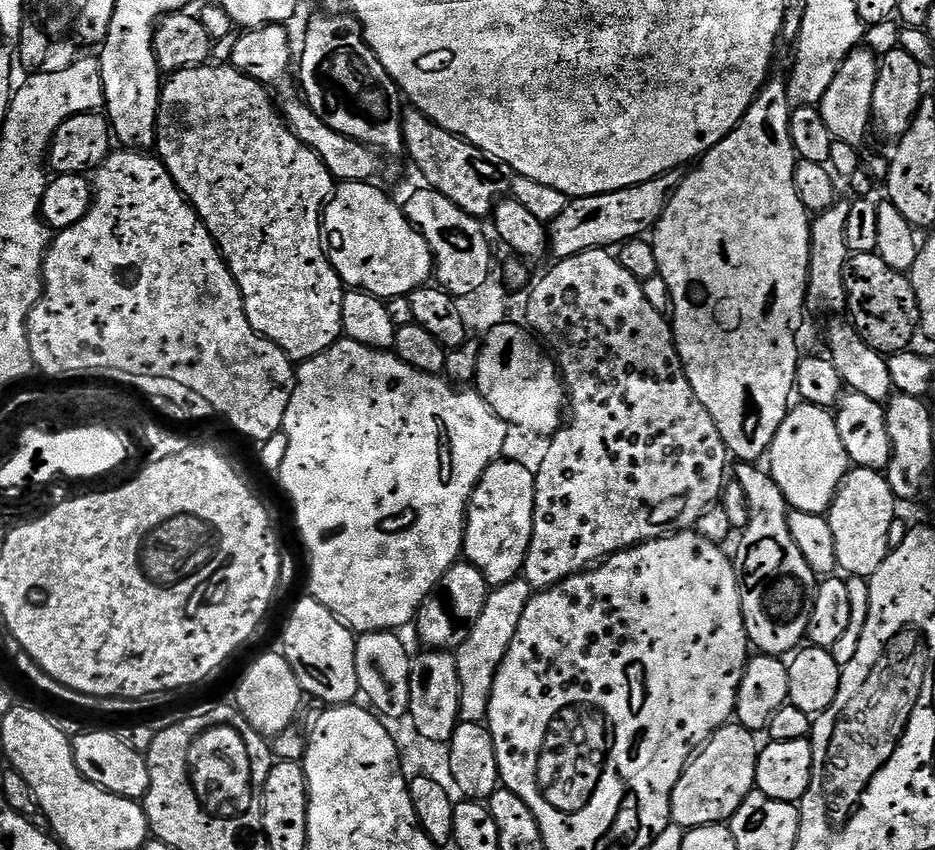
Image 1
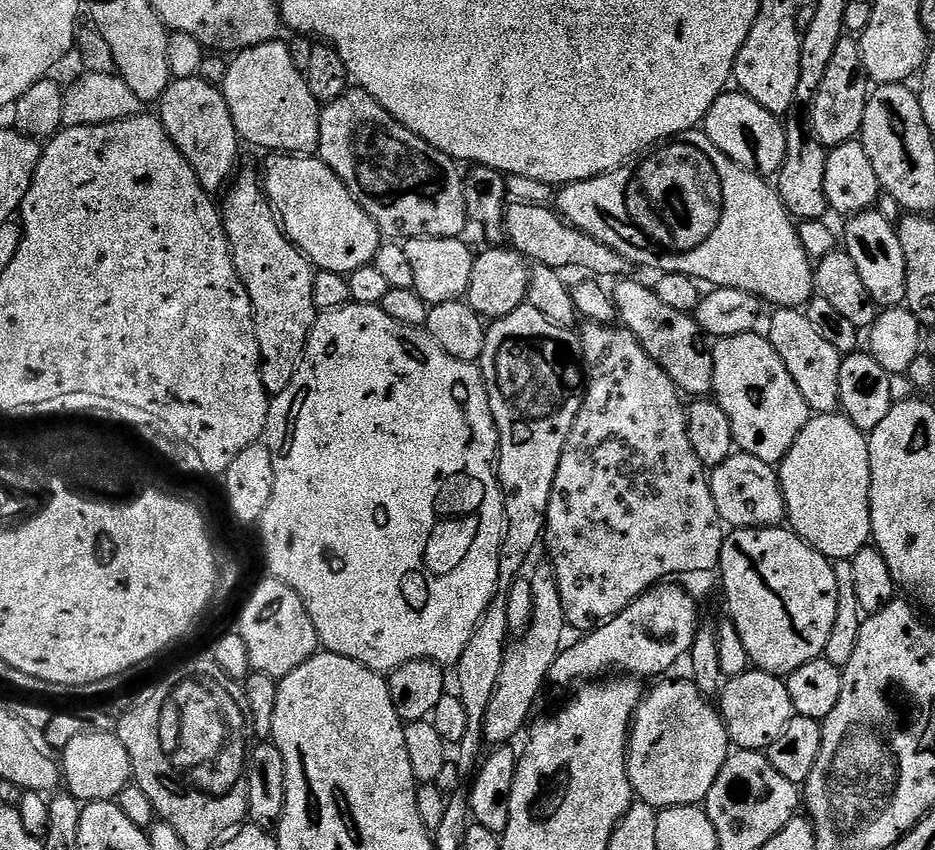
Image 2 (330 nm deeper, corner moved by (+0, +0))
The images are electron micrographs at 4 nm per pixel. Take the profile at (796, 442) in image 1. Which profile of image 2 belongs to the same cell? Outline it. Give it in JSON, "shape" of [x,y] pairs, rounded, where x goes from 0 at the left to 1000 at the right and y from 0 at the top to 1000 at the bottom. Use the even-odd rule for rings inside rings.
{"shape":[[[799,391],[788,395],[776,395],[765,401],[761,420],[764,421],[764,454],[761,461],[767,475],[776,482],[783,502],[783,516],[786,526],[798,534],[806,534],[806,539],[815,539],[815,544],[832,548],[841,539],[845,525],[858,511],[858,506],[866,493],[866,481],[862,468],[858,468],[858,459],[849,454],[849,445],[845,445],[845,435],[841,435],[841,426],[828,412],[825,399],[820,394],[813,395],[809,391]]]}

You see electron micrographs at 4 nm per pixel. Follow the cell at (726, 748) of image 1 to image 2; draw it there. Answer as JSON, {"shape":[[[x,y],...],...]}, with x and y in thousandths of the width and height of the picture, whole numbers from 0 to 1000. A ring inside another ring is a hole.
{"shape":[[[739,799],[713,800],[706,802],[711,805],[704,806],[694,819],[692,815],[686,822],[672,867],[672,919],[679,940],[703,953],[752,947],[759,934],[759,925],[768,920],[768,911],[772,911],[772,901],[776,901],[781,888],[779,860],[767,829],[758,820],[752,819]]]}

